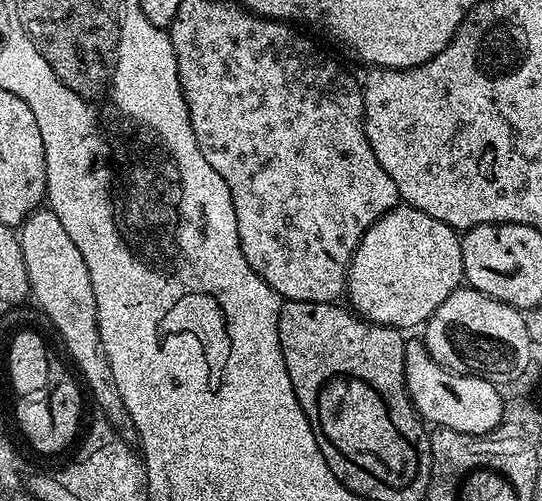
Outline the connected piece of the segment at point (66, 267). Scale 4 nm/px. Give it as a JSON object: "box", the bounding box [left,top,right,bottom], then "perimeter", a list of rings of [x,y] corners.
{"box":[18,207,129,421],"perimeter":[[[48,207],[33,211],[21,224],[18,234],[27,276],[30,277],[31,296],[34,299],[36,297],[37,303],[64,341],[84,377],[82,381],[91,400],[93,397],[99,407],[99,414],[111,421],[129,420],[129,410],[118,392],[105,346],[102,345],[100,326],[97,325],[97,298],[94,297],[93,282],[90,281],[89,269],[82,253],[58,221],[57,215]]]}

